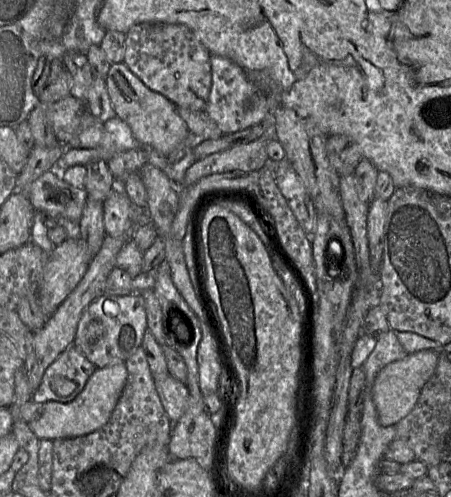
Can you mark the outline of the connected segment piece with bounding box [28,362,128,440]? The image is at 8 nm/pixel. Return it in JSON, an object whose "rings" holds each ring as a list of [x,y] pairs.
{"rings":[[[125,362],[96,368],[84,389],[71,402],[48,401],[39,404],[36,416],[28,422],[30,429],[40,440],[73,438],[98,430],[110,419],[125,386],[127,376]]]}

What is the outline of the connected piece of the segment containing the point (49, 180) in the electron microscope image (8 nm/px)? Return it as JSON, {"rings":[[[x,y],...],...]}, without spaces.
{"rings":[[[48,170],[32,183],[27,196],[36,211],[45,212],[54,218],[62,216],[79,222],[88,193],[84,187],[64,181],[58,171]]]}

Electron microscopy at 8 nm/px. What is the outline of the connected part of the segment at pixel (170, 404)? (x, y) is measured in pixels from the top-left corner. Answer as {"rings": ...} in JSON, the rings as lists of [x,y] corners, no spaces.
{"rings":[[[170,374],[154,375],[155,387],[161,403],[172,424],[176,423],[184,414],[189,399],[189,392],[185,385]]]}

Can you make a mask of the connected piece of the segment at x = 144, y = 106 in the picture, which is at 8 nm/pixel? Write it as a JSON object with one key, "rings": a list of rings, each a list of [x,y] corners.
{"rings":[[[125,63],[111,64],[105,84],[116,116],[128,124],[134,138],[141,145],[149,145],[167,156],[190,135],[176,106],[162,94],[145,86]]]}

